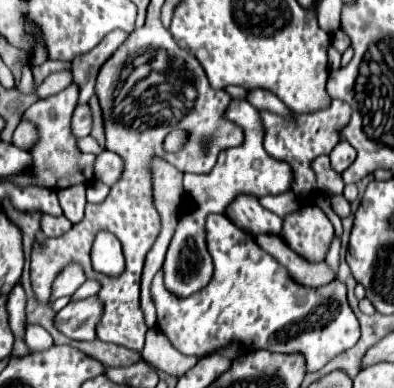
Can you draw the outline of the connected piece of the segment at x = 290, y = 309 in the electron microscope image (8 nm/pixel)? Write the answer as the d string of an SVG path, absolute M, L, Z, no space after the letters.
M211 214L207 216L207 248L213 258L213 278L211 282L201 288L199 292L179 298L177 294L169 292L163 284L163 270L155 274L151 284L151 294L157 306L157 326L163 330L171 344L183 352L183 354L195 354L205 356L213 352L215 348L221 348L233 340L241 342L247 350L255 348L273 348L273 352L301 352L307 360L307 372L321 370L333 356L341 354L343 350L349 350L359 340L359 326L357 318L353 316L353 310L347 304L345 286L335 280L321 288L315 288L317 292L311 292L311 288L299 286L291 280L287 270L265 250L259 248L255 242L255 236L243 232L237 228L225 214Z

